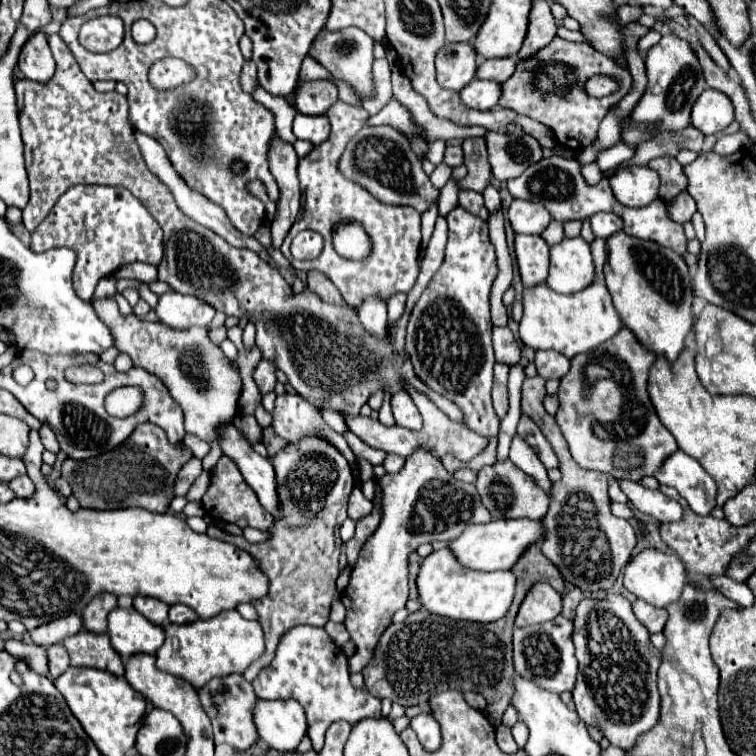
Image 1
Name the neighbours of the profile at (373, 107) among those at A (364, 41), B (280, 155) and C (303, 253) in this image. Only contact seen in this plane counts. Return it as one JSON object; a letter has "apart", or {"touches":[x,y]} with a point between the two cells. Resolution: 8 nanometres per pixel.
{"A":{"touches":[373,82]},"B":"apart","C":"apart"}

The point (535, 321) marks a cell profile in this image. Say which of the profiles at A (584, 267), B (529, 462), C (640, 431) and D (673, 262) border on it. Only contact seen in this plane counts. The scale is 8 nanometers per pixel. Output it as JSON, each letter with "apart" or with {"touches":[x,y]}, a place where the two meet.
{"A":{"touches":[568,293]},"B":"apart","C":{"touches":[597,345]},"D":{"touches":[612,300]}}

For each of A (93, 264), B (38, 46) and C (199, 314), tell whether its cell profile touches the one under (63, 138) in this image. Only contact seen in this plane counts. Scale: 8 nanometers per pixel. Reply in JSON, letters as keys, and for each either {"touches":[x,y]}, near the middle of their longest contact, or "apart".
{"A":{"touches":[160,227]},"B":{"touches":[55,66]},"C":{"touches":[197,296]}}

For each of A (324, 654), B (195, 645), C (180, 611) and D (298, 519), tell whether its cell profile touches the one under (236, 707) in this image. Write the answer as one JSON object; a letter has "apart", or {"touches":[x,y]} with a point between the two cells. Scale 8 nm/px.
{"A":{"touches":[254,690]},"B":{"touches":[220,676]},"C":"apart","D":{"touches":[246,679]}}

